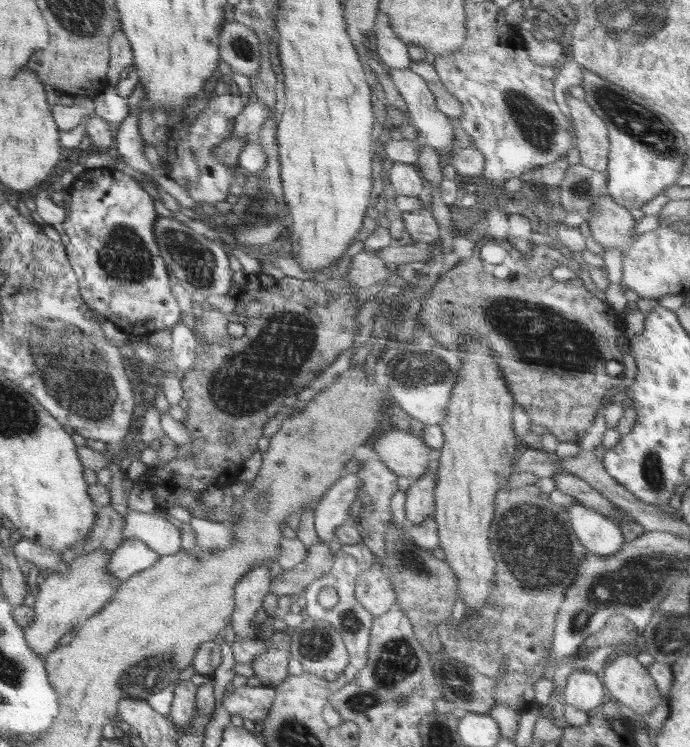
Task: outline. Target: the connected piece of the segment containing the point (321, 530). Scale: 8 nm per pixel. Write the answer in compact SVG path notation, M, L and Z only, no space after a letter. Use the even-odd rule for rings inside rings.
M347 473L323 495L314 512L318 541L330 543L335 540L334 530L342 524L348 524L350 509L357 501L360 485L358 474Z

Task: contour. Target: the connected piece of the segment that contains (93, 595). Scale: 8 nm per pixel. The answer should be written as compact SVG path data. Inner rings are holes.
M100 547L86 555L69 558L69 566L61 574L46 573L45 580L36 587L35 620L24 627L30 649L42 657L48 656L49 651L58 648L58 640L64 634L77 629L112 600L122 583L109 576L110 554L112 551Z

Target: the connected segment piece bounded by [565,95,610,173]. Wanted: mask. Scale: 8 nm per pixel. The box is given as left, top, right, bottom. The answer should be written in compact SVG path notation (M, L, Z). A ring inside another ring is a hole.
M571 95L566 98L570 109L570 116L576 129L577 149L580 154L580 163L596 172L607 170L610 139L606 123L596 115L585 100L577 100Z

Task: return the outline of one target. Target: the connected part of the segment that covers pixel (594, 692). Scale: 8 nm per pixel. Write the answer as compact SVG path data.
M574 670L566 678L562 698L565 704L589 711L603 704L604 685L594 672Z

